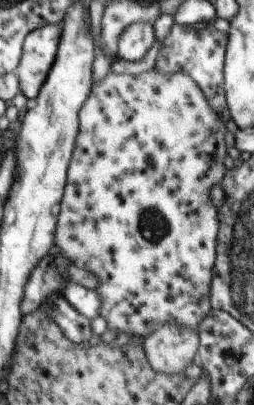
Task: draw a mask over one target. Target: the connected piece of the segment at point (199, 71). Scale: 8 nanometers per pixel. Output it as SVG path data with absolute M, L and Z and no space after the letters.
M172 24L155 58L154 70L167 74L185 73L200 87L216 112L226 113L227 100L223 91L223 59L226 57L227 35L210 25L201 30L183 29Z

